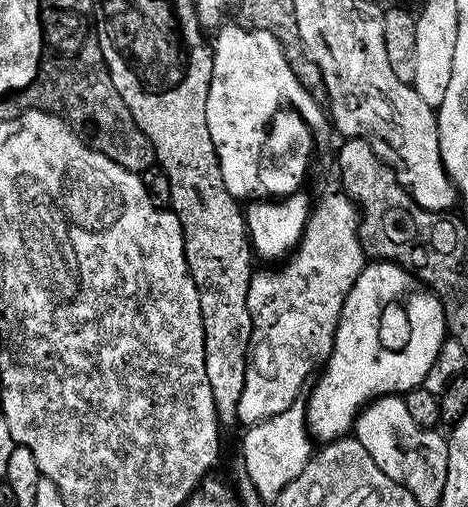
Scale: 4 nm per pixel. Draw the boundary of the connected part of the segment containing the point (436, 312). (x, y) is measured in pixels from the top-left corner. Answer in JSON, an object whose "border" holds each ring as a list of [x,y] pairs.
{"border":[[[386,261],[368,262],[345,297],[331,355],[314,380],[315,388],[314,383],[310,388],[311,396],[309,391],[305,399],[307,430],[312,440],[325,444],[342,439],[354,428],[359,412],[372,399],[380,399],[383,395],[402,396],[415,387],[423,386],[425,373],[429,373],[429,365],[433,365],[437,358],[446,335],[447,322],[443,316],[443,306],[433,292],[427,290],[404,267]]]}

